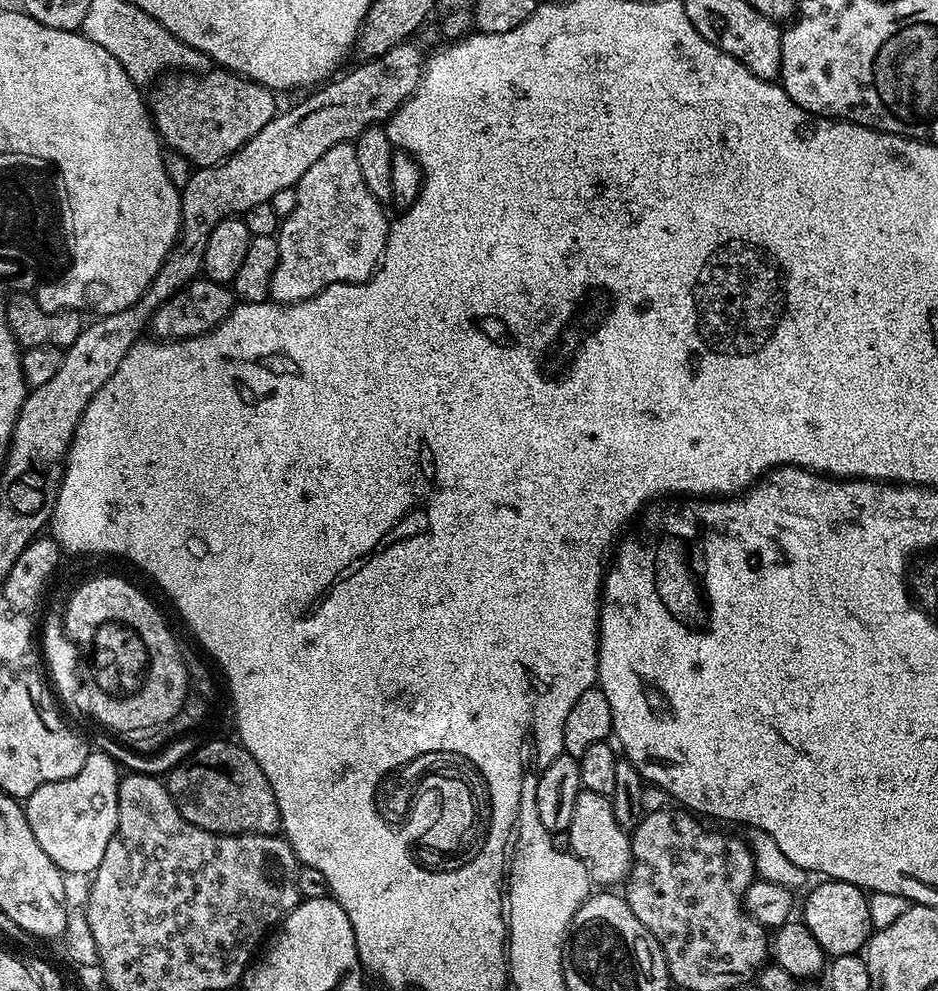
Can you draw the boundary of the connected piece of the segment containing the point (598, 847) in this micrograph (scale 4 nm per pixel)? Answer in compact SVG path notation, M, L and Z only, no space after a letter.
M581 790L574 805L568 827L570 848L586 866L593 885L616 886L623 885L632 869L632 838L623 828L618 826L618 818L614 818L611 799L602 794L594 794Z

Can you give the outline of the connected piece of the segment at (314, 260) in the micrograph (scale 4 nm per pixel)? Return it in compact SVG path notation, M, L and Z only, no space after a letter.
M347 143L326 150L326 154L322 154L306 174L302 174L295 190L298 206L283 217L278 233L278 266L270 282L271 299L277 304L297 304L317 296L331 284L363 284L369 280L384 258L390 220L384 217L385 205L375 200L370 190L366 190L366 182L362 182L362 169L358 167L355 147Z

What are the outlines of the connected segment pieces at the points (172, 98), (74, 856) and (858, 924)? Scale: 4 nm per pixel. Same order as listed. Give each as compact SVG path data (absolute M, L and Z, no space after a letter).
M209 70L203 74L165 74L155 81L154 87L151 91L152 90L152 100L150 96L152 123L156 125L156 130L161 141L163 141L163 143L167 145L171 151L182 154L192 163L192 165L202 168L208 168L212 164L221 164L221 162L228 156L233 156L245 142L247 142L250 138L254 138L254 134L258 134L258 130L262 130L262 126L266 126L266 122L270 122L278 111L278 105L276 105L275 100L277 97L274 95L273 89L263 88L263 86L261 86L258 82L249 80L246 76L238 76L235 72L227 70Z
M92 750L74 778L46 782L46 786L38 786L38 790L23 801L26 822L30 822L38 846L46 850L46 858L50 858L61 873L92 874L102 862L102 854L106 854L106 846L110 846L110 838L114 838L118 826L121 775L116 760L107 751Z
M824 878L819 882L821 884L812 884L807 889L809 892L804 900L802 923L810 930L810 934L814 934L818 946L822 946L822 950L829 957L859 953L867 945L874 931L870 922L868 892L841 880Z

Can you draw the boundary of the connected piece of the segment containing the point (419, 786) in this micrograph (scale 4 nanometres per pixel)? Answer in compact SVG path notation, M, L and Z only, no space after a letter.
M453 752L422 754L388 773L376 789L376 809L382 819L403 835L413 857L423 867L433 870L455 870L474 862L481 841L472 840L472 836L479 837L492 824L492 801L488 799L480 772L465 756Z

